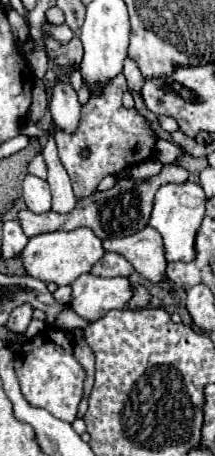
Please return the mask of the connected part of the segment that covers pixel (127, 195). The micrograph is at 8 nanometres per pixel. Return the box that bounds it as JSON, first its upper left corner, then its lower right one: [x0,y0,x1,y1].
[19,164,187,240]

